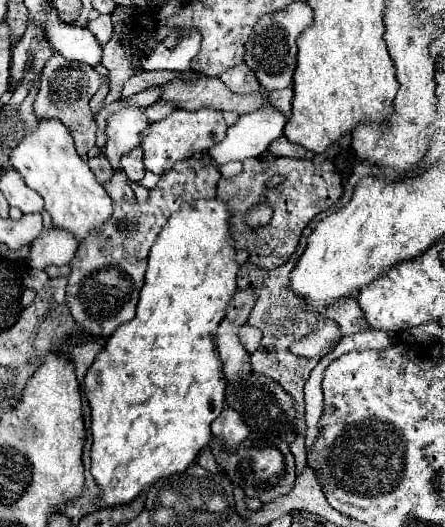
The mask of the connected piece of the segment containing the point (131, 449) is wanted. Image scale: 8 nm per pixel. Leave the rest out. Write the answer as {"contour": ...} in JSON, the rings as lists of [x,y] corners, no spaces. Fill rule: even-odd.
{"contour":[[[217,198],[185,204],[171,214],[149,252],[149,266],[135,318],[115,330],[85,374],[83,392],[91,406],[93,438],[91,474],[103,490],[103,508],[131,502],[145,486],[175,472],[183,472],[211,440],[211,422],[225,406],[225,380],[215,334],[237,292],[239,272],[229,218],[231,212],[227,204]]]}

